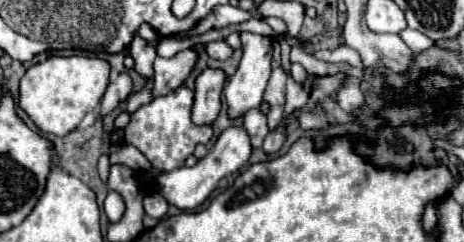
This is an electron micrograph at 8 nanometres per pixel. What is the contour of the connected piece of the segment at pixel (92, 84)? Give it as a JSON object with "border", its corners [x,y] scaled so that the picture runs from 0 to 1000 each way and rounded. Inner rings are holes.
{"border":[[[106,236],[97,260],[58,285],[58,302],[45,318],[41,442],[93,550],[136,566],[153,550],[175,492],[218,426],[235,343],[235,302],[235,260],[209,236]]]}

